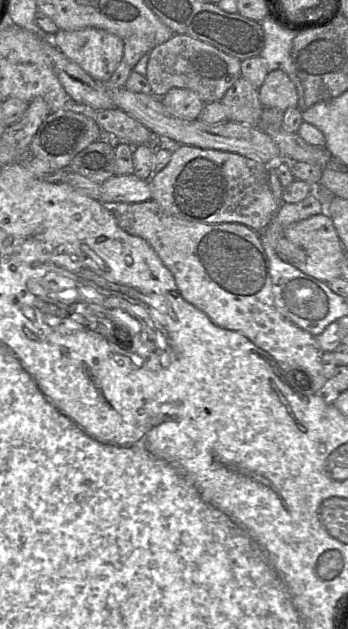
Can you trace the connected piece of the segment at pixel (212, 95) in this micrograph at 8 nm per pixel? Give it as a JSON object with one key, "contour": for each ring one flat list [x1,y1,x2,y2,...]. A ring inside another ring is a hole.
{"contour":[[174,34,150,51,146,72,154,96,162,98,171,88,188,89,195,92,205,104,221,101,240,77,241,60,210,44,181,34]]}

